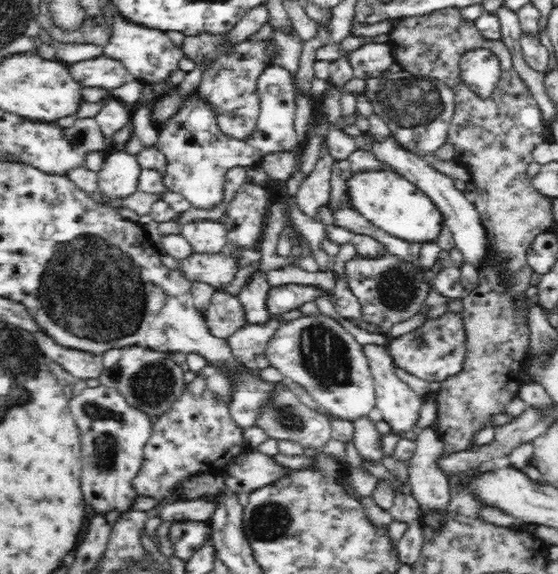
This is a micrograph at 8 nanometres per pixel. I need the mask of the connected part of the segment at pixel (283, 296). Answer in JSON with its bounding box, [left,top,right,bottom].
[265,285,328,315]

